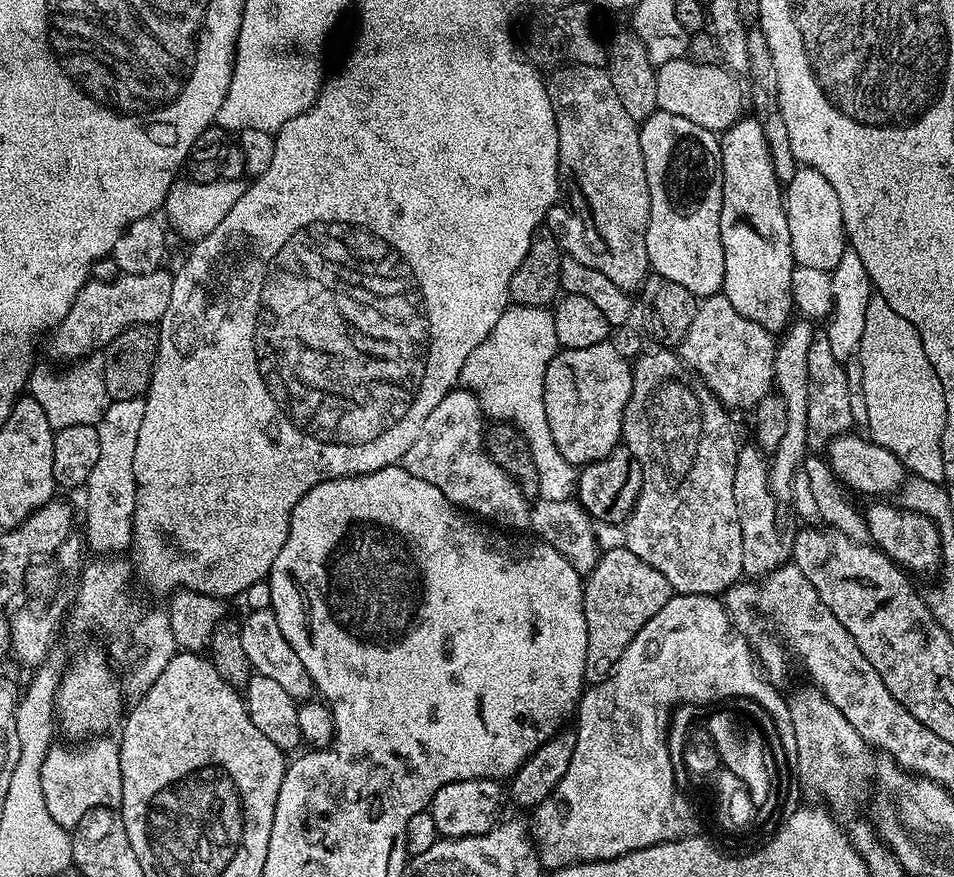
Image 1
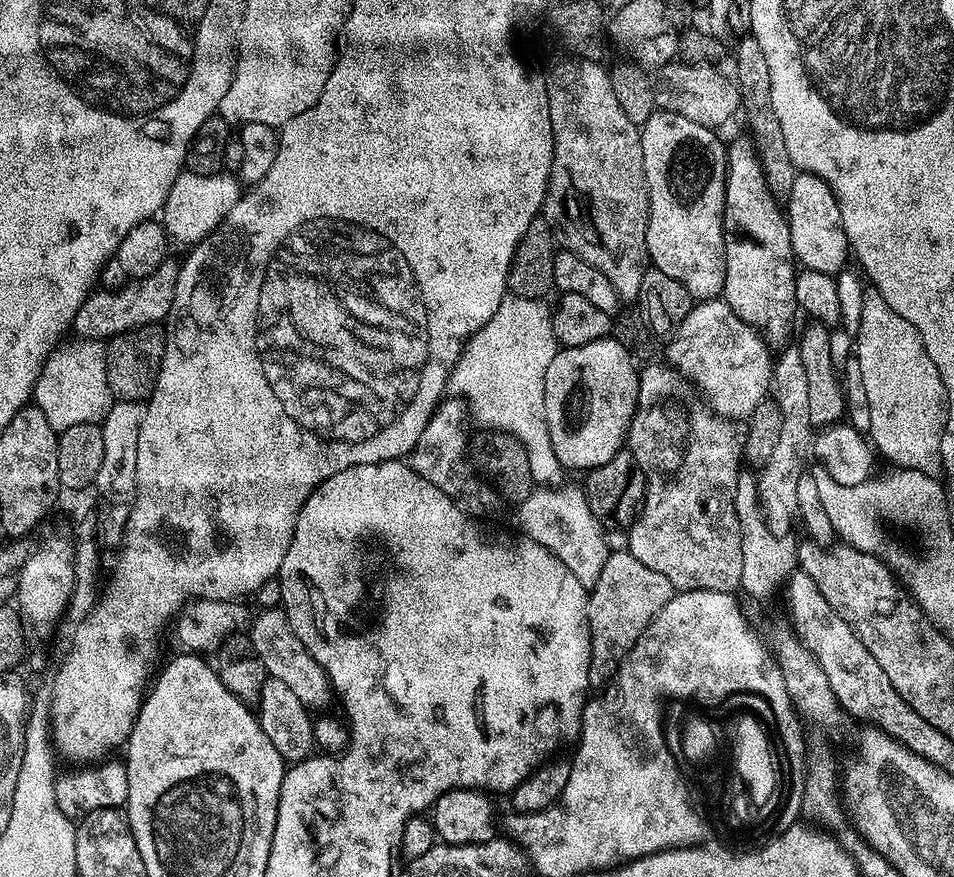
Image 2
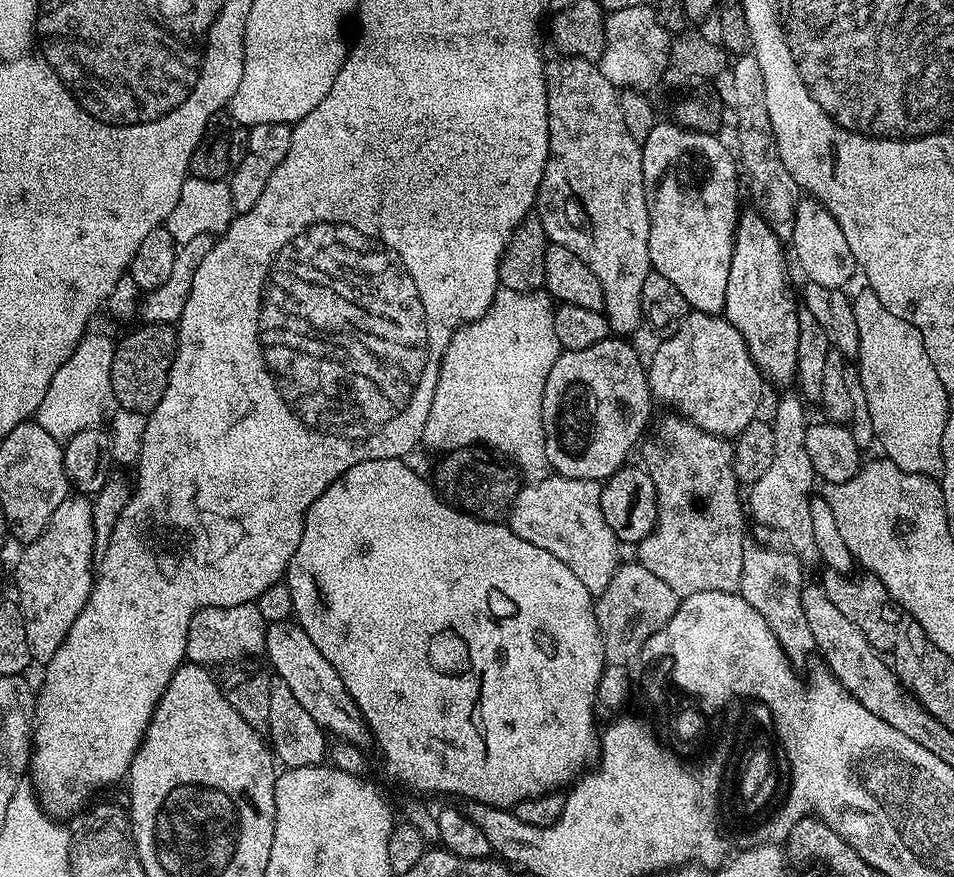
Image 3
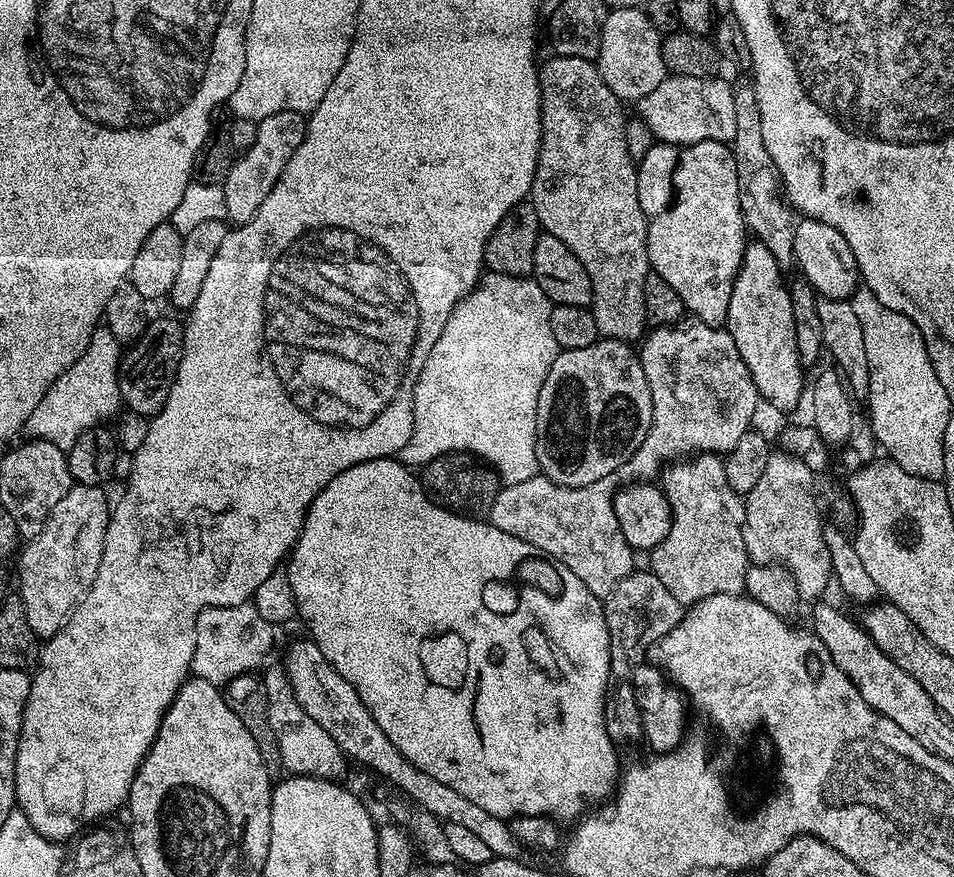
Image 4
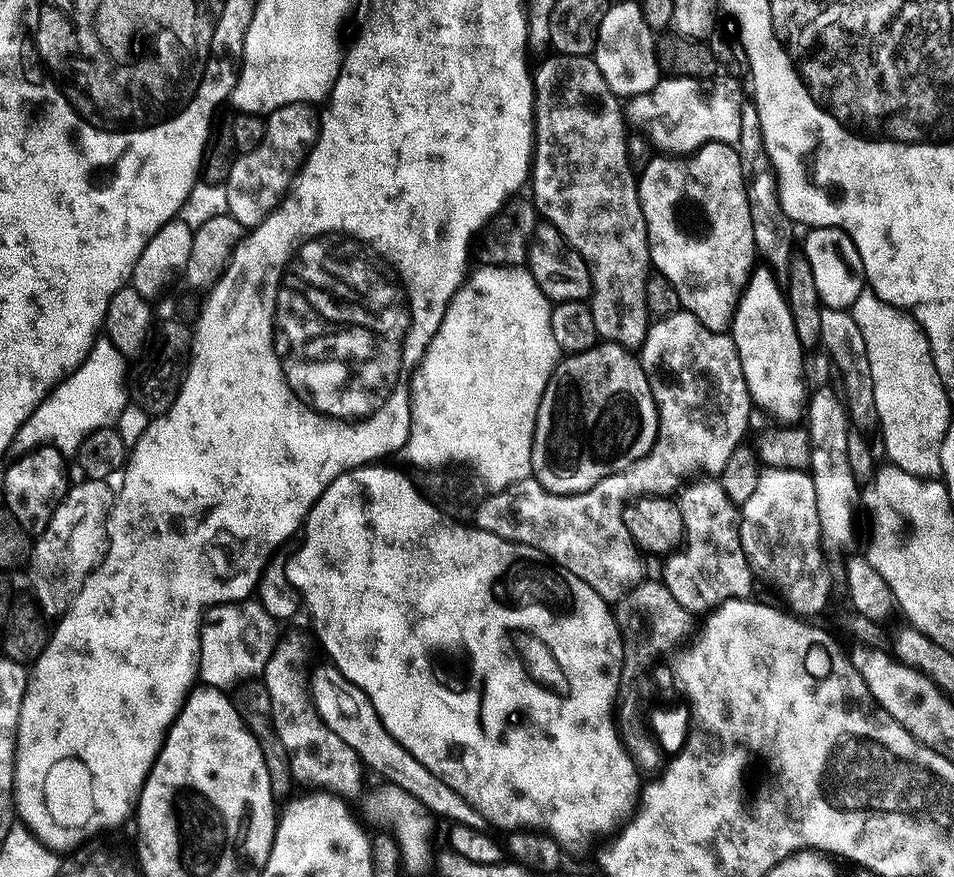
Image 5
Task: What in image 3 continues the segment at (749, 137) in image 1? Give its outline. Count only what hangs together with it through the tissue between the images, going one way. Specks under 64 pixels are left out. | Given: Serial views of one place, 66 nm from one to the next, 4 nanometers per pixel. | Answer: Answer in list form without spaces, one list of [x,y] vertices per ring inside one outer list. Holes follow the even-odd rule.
[[[741,211],[732,239],[730,282],[726,282],[723,315],[742,334],[752,360],[765,381],[793,383],[798,354],[798,296],[788,285],[788,264],[784,261],[785,245],[759,212]]]

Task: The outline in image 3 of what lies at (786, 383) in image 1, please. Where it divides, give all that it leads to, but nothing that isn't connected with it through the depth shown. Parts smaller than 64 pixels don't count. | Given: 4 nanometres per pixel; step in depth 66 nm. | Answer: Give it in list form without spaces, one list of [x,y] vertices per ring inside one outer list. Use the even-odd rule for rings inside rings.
[[[795,391],[792,392],[786,393],[776,404],[776,417],[771,417],[770,420],[774,430],[774,462],[770,462],[766,474],[762,474],[762,478],[751,485],[752,497],[749,500],[747,497],[746,508],[750,513],[751,523],[753,520],[764,527],[763,539],[769,545],[793,552],[801,562],[811,566],[820,560],[820,551],[814,544],[814,518],[810,518],[814,472],[807,448],[810,418],[804,413],[805,401]]]

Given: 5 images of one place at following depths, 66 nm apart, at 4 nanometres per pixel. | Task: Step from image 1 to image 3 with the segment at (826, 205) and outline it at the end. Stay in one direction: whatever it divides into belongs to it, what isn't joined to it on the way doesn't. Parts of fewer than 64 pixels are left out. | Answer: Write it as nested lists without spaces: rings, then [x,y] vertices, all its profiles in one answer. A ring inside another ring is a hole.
[[[803,197],[796,207],[794,230],[790,246],[811,283],[831,288],[848,286],[853,274],[857,273],[856,259],[850,253],[850,246],[838,222],[824,205],[816,202],[812,197]]]

